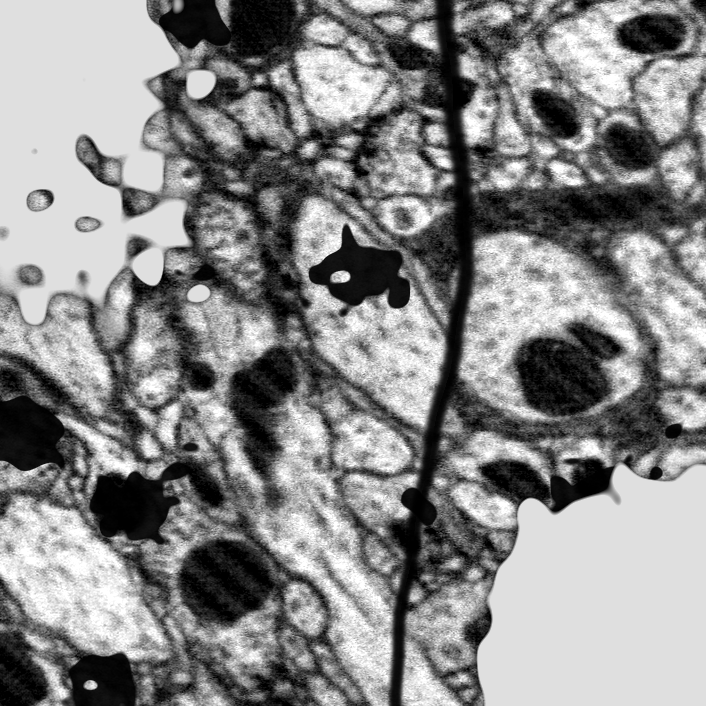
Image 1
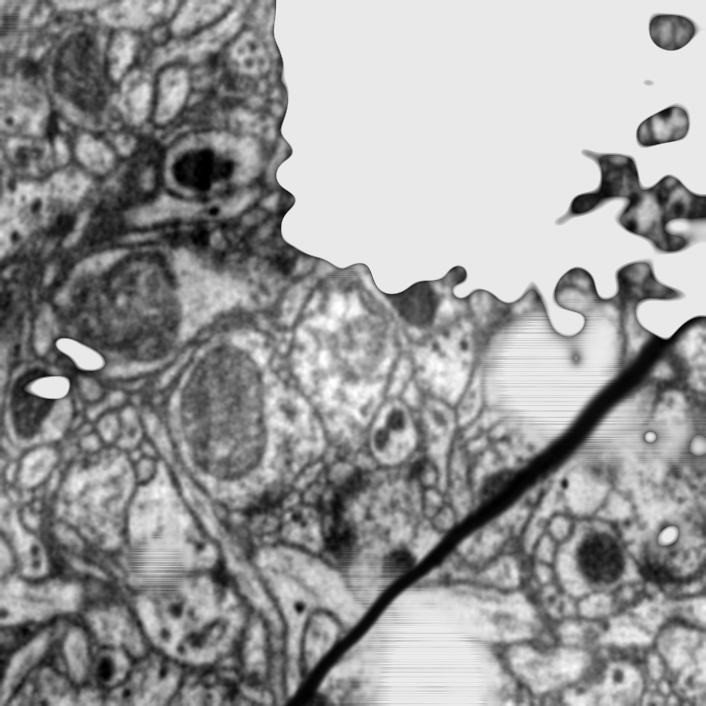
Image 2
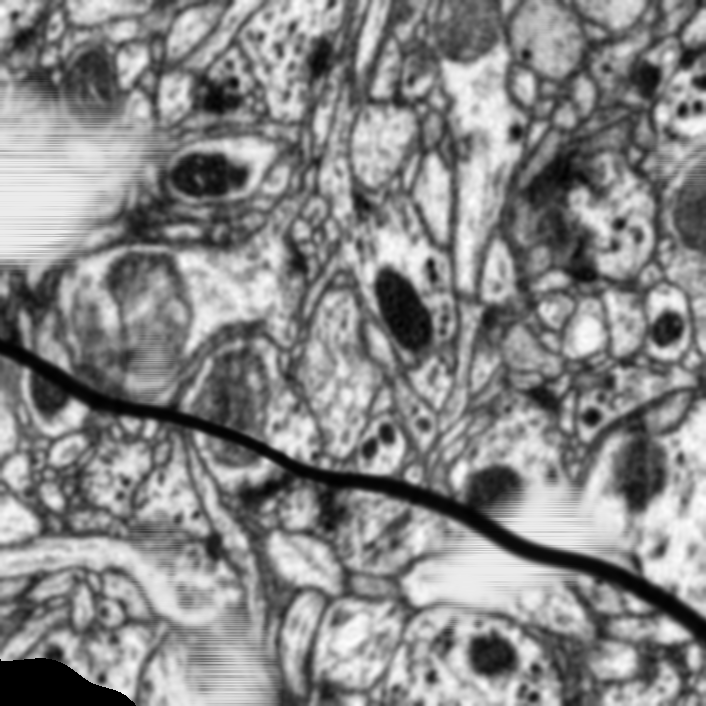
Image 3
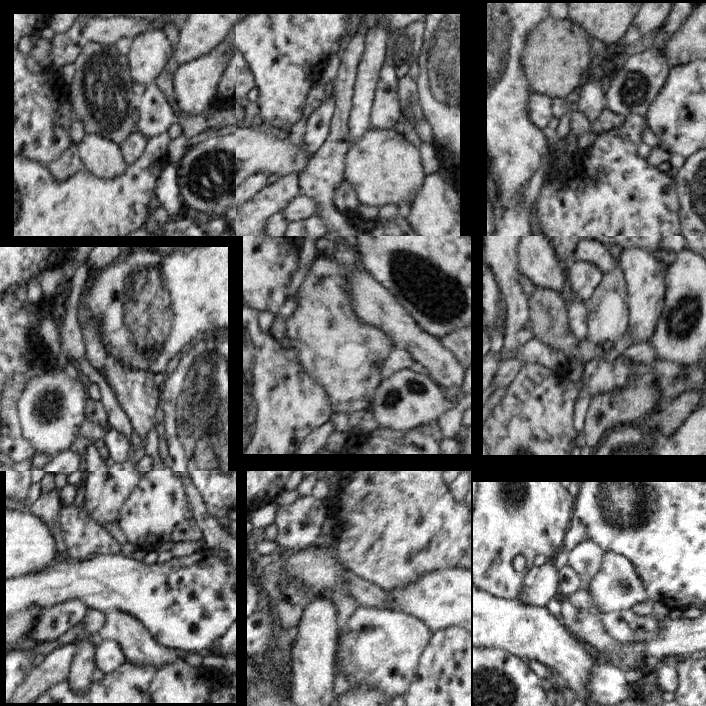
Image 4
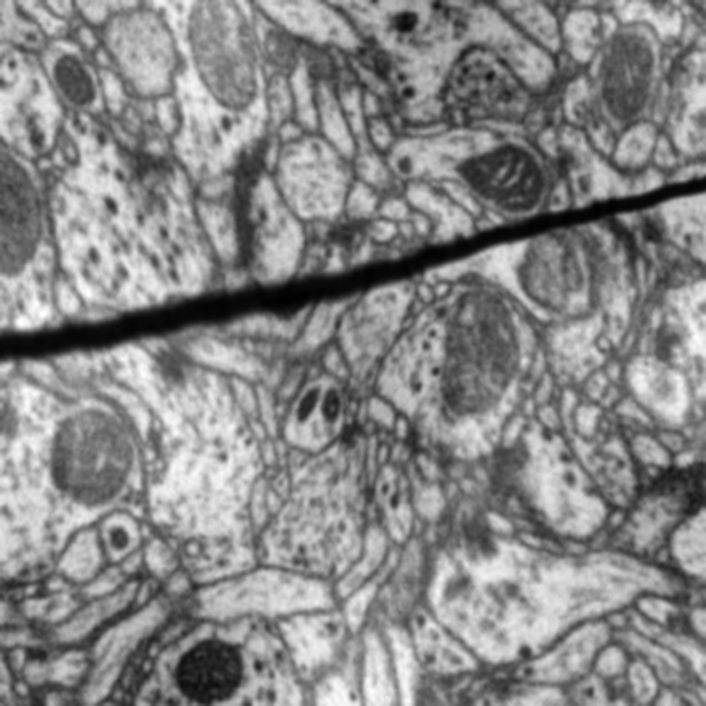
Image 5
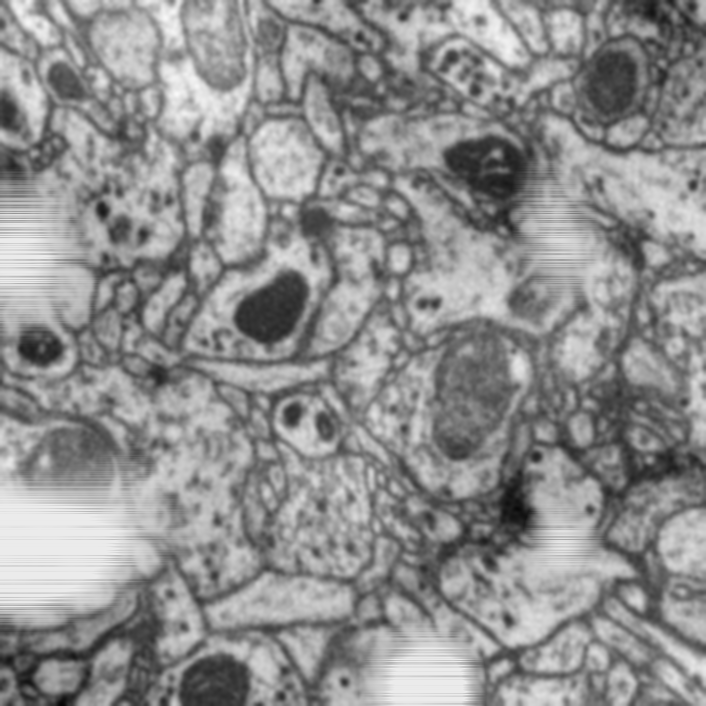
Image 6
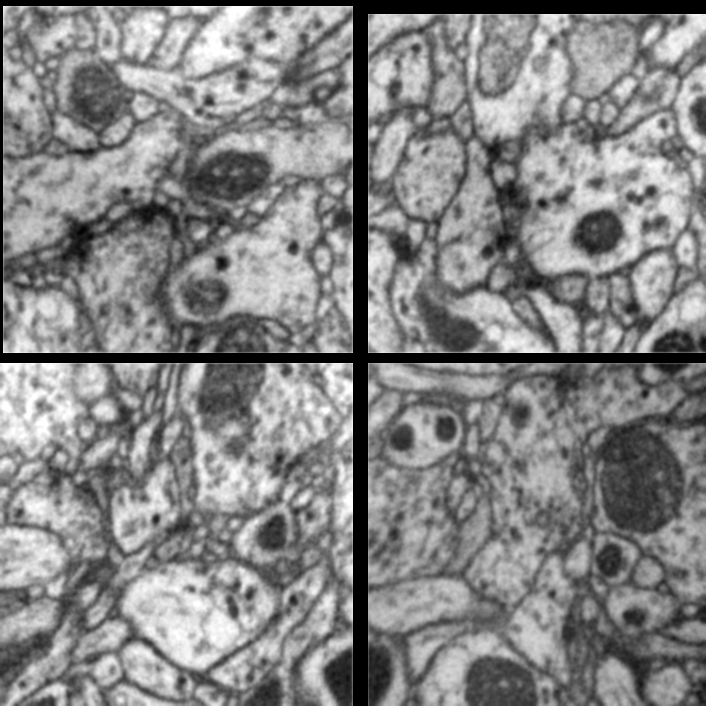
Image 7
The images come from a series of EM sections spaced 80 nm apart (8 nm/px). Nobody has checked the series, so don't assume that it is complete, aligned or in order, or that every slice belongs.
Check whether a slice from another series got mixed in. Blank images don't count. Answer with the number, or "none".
1

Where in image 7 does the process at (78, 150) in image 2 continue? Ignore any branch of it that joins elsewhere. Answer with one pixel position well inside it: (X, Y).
(76, 135)

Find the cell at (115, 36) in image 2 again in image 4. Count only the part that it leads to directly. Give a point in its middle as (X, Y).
(150, 54)

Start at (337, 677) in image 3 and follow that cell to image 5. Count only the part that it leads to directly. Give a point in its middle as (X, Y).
(310, 641)

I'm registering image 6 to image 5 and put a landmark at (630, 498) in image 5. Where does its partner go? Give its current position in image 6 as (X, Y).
(631, 493)

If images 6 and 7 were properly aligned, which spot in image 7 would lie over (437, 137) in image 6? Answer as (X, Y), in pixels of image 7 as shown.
(276, 146)

